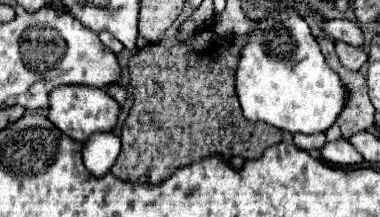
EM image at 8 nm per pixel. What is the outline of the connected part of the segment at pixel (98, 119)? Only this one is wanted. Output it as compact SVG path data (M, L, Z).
M58 86L48 94L50 108L48 118L54 122L56 128L60 128L68 138L86 142L96 132L110 132L116 126L120 106L114 98L110 98L102 88L90 88L90 86Z

